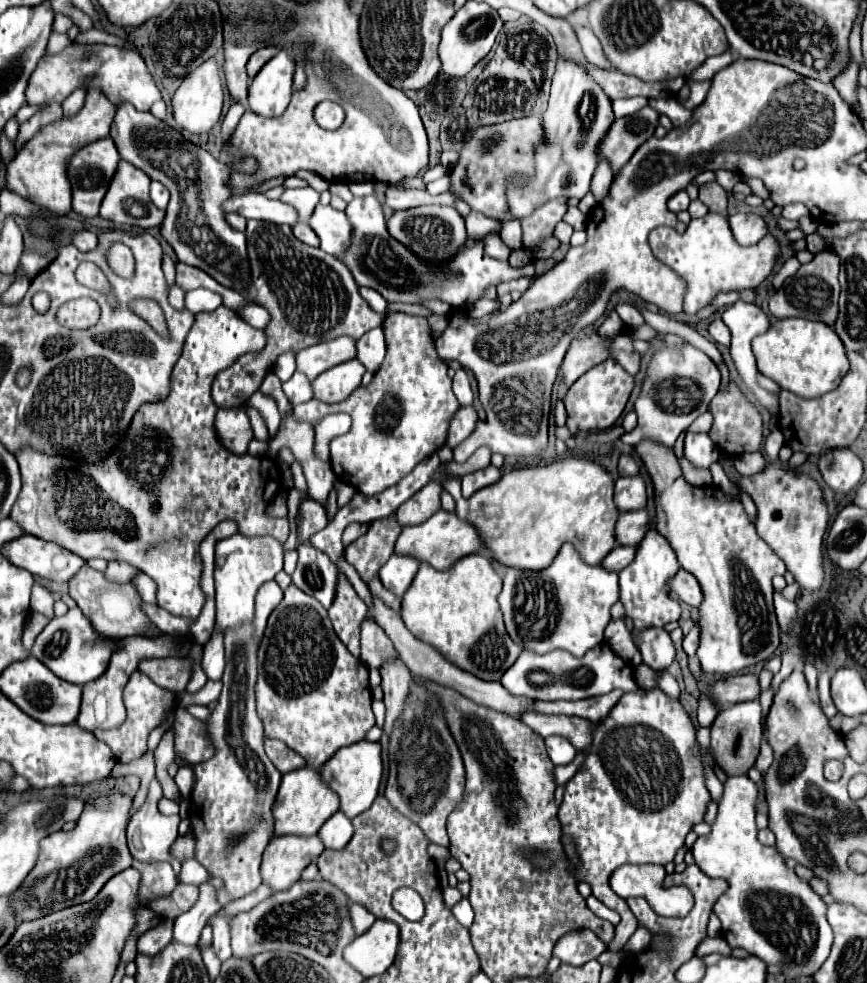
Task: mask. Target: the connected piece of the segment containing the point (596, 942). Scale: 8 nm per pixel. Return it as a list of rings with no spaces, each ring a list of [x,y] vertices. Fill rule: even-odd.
[[[577,929],[563,935],[553,949],[553,957],[567,965],[585,965],[605,951],[601,939],[589,929]]]

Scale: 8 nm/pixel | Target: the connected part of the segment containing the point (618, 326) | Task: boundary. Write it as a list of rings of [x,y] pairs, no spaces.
[[[612,310],[611,313],[607,315],[605,321],[603,321],[603,325],[599,327],[601,337],[607,337],[607,335],[615,337],[615,335],[619,335],[619,333],[623,333],[623,331],[625,331],[625,325],[623,325],[623,321],[621,321],[615,310]]]

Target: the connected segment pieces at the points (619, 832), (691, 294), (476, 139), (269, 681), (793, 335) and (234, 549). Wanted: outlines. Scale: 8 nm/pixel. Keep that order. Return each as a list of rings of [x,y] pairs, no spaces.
[[[639,689],[637,693],[625,693],[611,713],[595,725],[591,745],[589,749],[583,749],[585,761],[565,785],[559,821],[563,825],[563,833],[571,835],[577,843],[577,853],[583,863],[579,881],[587,881],[593,889],[593,895],[621,915],[621,923],[615,927],[611,951],[621,951],[639,925],[635,915],[629,911],[626,900],[611,891],[611,873],[625,863],[671,863],[675,853],[683,847],[691,827],[703,821],[703,813],[711,801],[711,795],[703,783],[703,767],[695,745],[695,733],[697,729],[693,727],[691,717],[681,707],[681,703],[671,701],[661,689]]]
[[[707,213],[701,219],[691,219],[685,233],[677,233],[671,227],[657,227],[649,235],[649,245],[653,255],[687,283],[683,297],[683,311],[687,315],[695,315],[719,291],[743,291],[759,287],[771,273],[773,263],[779,255],[779,245],[771,235],[765,235],[753,247],[737,245],[729,233],[727,219],[717,217],[717,213]]]
[[[529,115],[521,119],[511,119],[499,125],[485,125],[471,131],[471,137],[463,143],[459,151],[459,161],[451,169],[451,185],[449,191],[441,195],[429,195],[427,191],[395,191],[387,189],[387,205],[393,211],[421,207],[421,205],[447,205],[455,207],[455,203],[461,199],[465,201],[473,211],[481,211],[487,217],[499,219],[499,221],[511,221],[511,211],[507,203],[507,185],[511,175],[519,177],[531,177],[535,171],[535,159],[533,153],[539,143],[545,143],[543,133],[543,121],[539,115]]]
[[[295,585],[285,589],[283,601],[269,615],[265,635],[257,653],[259,677],[257,677],[257,713],[265,727],[265,737],[279,739],[305,757],[306,764],[321,769],[343,745],[353,745],[365,739],[367,731],[375,725],[371,711],[371,687],[369,669],[361,659],[353,657],[339,637],[333,633],[327,609],[311,595],[303,593]]]
[[[789,317],[775,321],[769,331],[753,339],[753,355],[765,377],[773,379],[781,389],[805,399],[821,397],[827,391],[833,391],[849,369],[849,361],[837,333],[833,333],[829,325],[809,319]]]
[[[231,535],[215,545],[215,599],[217,619],[215,629],[225,635],[229,629],[237,629],[255,619],[255,595],[259,587],[271,581],[283,571],[283,545],[273,537],[245,537]]]

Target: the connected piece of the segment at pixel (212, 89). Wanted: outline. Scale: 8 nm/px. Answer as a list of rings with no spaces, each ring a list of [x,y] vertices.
[[[211,57],[197,69],[193,69],[173,95],[173,117],[177,129],[185,129],[189,133],[207,133],[219,121],[221,107],[223,107],[223,71],[217,59]]]

